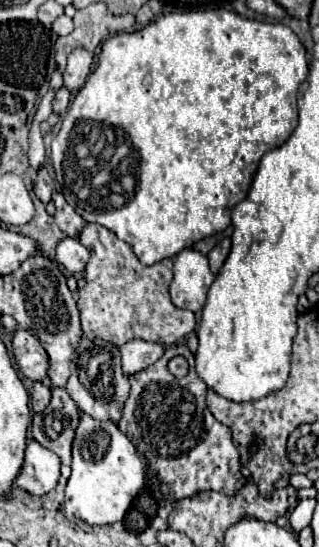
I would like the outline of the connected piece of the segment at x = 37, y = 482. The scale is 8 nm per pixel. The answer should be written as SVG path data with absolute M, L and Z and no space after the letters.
M29 441L17 485L31 495L45 495L57 487L59 469L61 461L53 451L41 447L37 441Z

